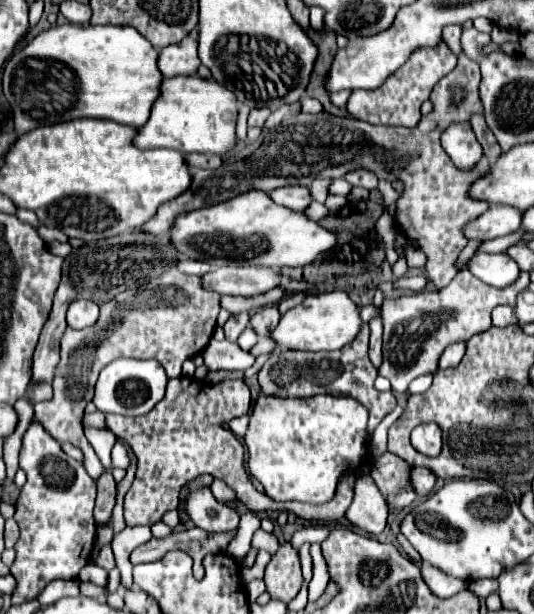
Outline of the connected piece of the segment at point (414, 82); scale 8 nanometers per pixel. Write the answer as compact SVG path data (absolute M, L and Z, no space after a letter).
M446 42L438 44L436 48L420 48L378 90L354 90L346 108L354 118L366 120L370 124L418 126L422 118L420 104L428 100L434 84L448 72L452 72L454 66L456 66L456 54L446 46Z

